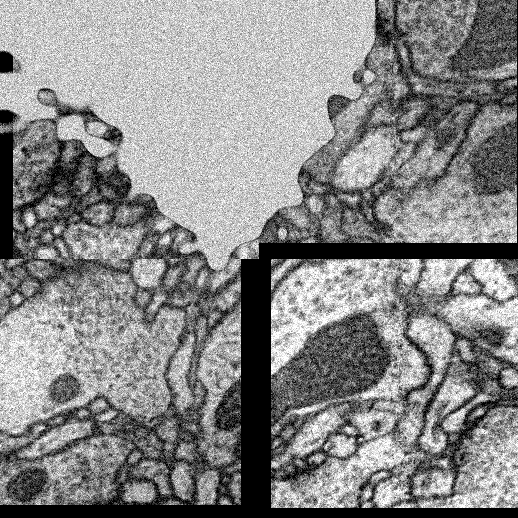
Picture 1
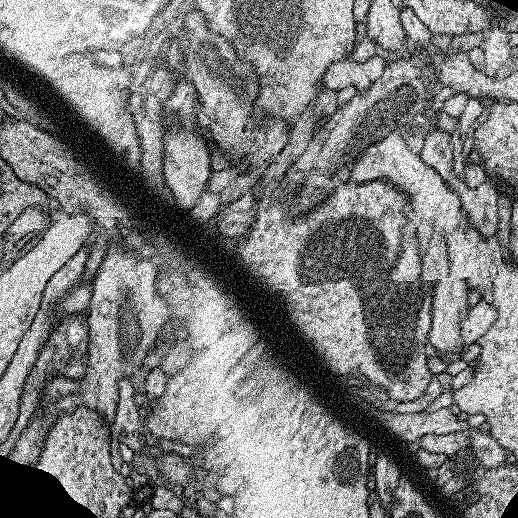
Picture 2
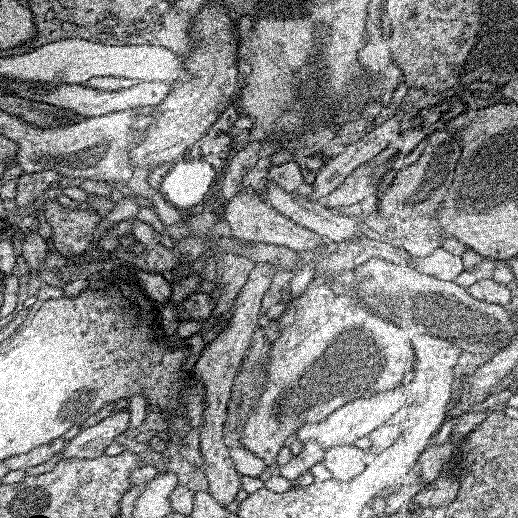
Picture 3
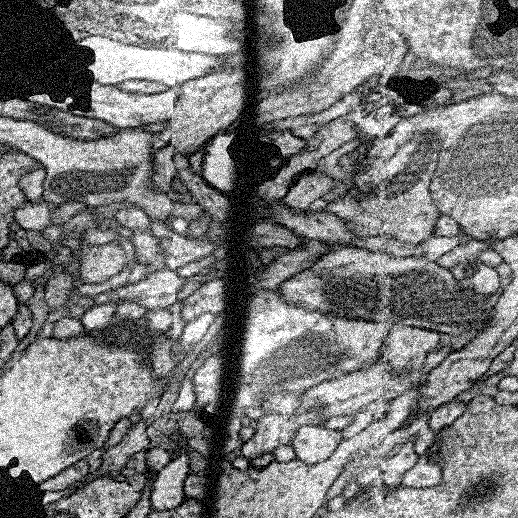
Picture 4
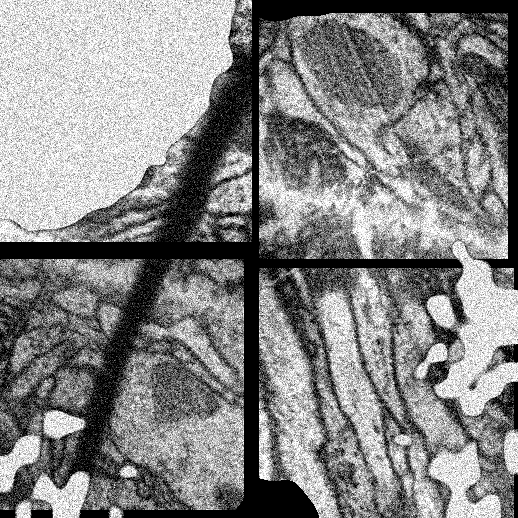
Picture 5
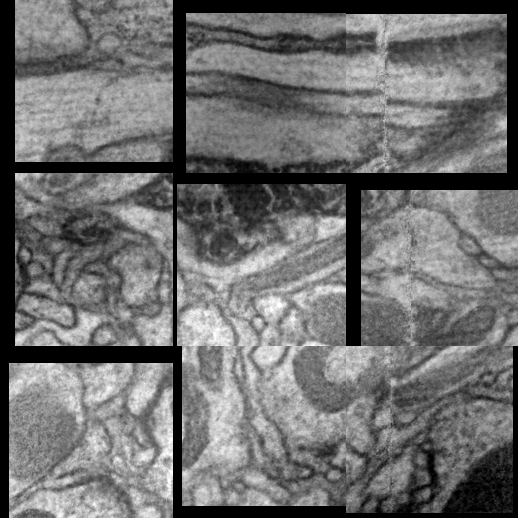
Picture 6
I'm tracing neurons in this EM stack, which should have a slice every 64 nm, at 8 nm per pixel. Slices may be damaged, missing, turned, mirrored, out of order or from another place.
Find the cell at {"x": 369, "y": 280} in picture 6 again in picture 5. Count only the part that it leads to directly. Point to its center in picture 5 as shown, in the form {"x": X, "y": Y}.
{"x": 495, "y": 208}

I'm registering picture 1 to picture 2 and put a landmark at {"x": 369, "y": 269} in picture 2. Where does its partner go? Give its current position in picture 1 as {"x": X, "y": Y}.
{"x": 345, "y": 383}

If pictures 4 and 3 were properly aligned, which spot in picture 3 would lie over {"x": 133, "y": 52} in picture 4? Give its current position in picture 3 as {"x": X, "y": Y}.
{"x": 111, "y": 50}

